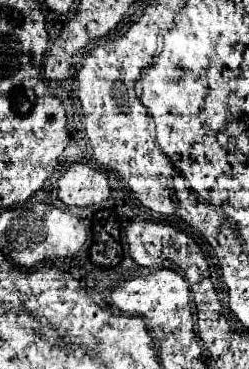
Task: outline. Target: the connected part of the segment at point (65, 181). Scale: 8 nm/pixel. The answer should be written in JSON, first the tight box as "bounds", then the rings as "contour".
{"bounds":[58,163,110,207],"contour":[[[74,163],[58,181],[58,199],[68,207],[88,207],[110,197],[108,177],[88,165]]]}

